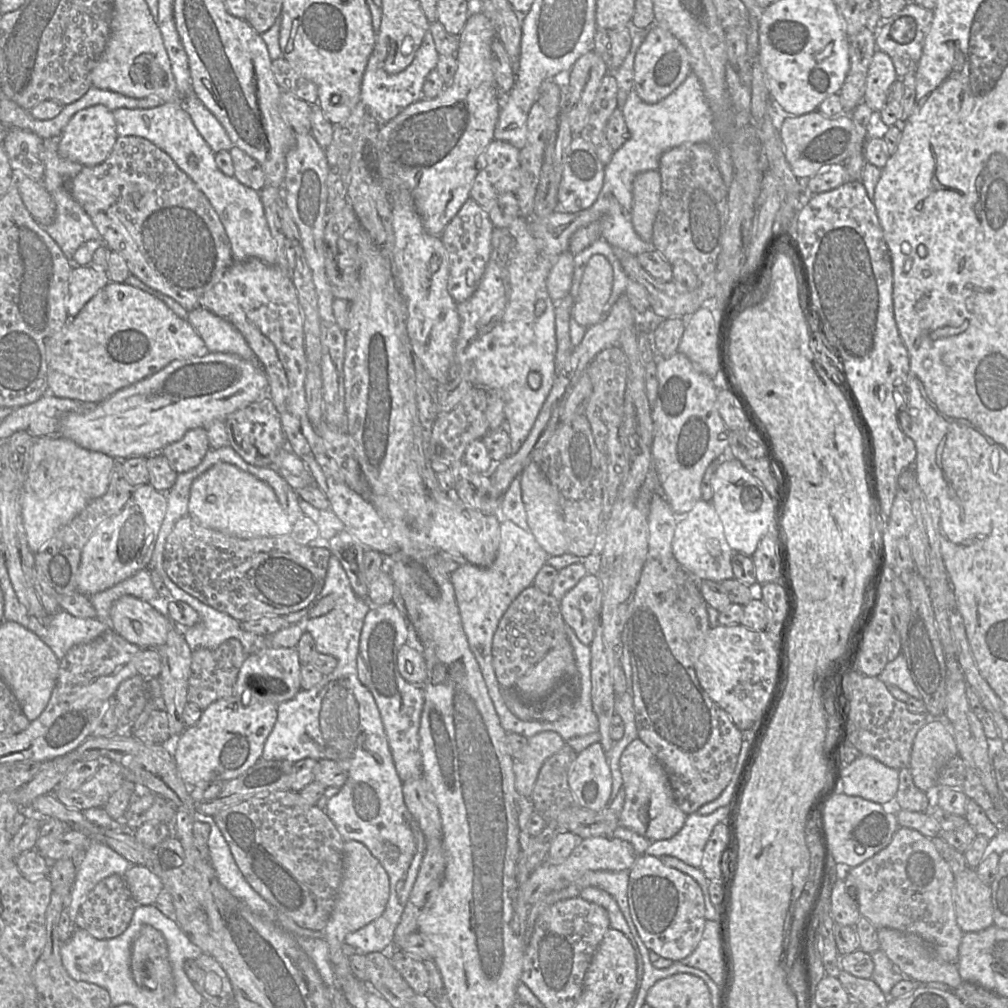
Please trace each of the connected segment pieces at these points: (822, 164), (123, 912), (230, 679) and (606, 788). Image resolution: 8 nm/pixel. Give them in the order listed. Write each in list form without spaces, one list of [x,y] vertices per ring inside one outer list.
[[[818,111],[785,118],[780,127],[784,153],[792,172],[800,180],[808,180],[819,171],[843,163],[856,152],[863,152],[867,130],[853,121],[851,113],[826,117]]]
[[[111,875],[99,882],[88,894],[80,906],[75,927],[86,930],[99,940],[118,937],[128,928],[136,906],[123,876]]]
[[[229,639],[214,650],[200,648],[192,651],[187,690],[188,702],[204,710],[214,701],[233,695],[239,670],[247,656],[237,639]]]
[[[600,742],[578,753],[569,769],[568,784],[579,807],[593,811],[607,807],[612,776]]]

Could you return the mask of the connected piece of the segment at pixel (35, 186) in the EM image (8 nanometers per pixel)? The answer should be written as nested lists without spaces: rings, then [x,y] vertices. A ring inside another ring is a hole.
[[[25,176],[17,189],[24,206],[41,227],[53,222],[55,203],[50,193],[42,185],[42,181]]]

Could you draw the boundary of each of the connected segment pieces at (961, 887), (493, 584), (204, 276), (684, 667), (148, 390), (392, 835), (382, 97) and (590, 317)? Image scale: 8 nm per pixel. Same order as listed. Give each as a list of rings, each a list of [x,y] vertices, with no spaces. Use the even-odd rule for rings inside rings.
[[[967,867],[955,876],[954,907],[957,924],[963,933],[979,932],[993,925],[991,887],[981,881],[975,869]]]
[[[501,519],[499,545],[493,563],[489,567],[478,567],[465,562],[450,574],[469,648],[480,667],[500,723],[506,733],[517,733],[526,738],[549,730],[549,727],[544,726],[546,721],[521,720],[507,707],[492,664],[492,640],[503,614],[524,589],[533,585],[536,574],[546,564],[547,558],[548,554],[530,531],[524,530],[510,520]]]
[[[118,136],[104,162],[96,166],[84,166],[72,179],[70,193],[91,218],[105,246],[125,259],[130,274],[173,298],[187,312],[200,307],[201,297],[234,263],[230,240],[207,197],[166,152],[145,138]],[[125,187],[129,188],[130,202],[119,200],[119,193]]]
[[[662,492],[655,493],[650,500],[648,516],[648,552],[646,561],[643,565],[641,575],[636,587],[630,612],[625,623],[622,638],[623,648],[628,645],[628,653],[632,671],[632,696],[635,712],[635,724],[638,738],[652,751],[657,760],[662,765],[679,808],[686,814],[695,813],[701,806],[716,799],[728,785],[736,767],[737,759],[742,744],[742,731],[733,723],[728,713],[716,704],[700,685],[692,660],[691,643],[696,638],[704,638],[709,631],[710,625],[707,614],[707,604],[704,601],[699,590],[699,581],[689,572],[687,572],[675,559],[672,552],[672,539],[678,522],[678,516],[672,511],[669,503],[664,498]]]
[[[207,352],[187,359],[173,360],[149,377],[118,390],[90,411],[66,414],[61,420],[57,435],[116,460],[148,457],[180,440],[190,429],[206,428],[214,420],[225,420],[234,411],[264,398],[269,398],[269,381],[256,359],[247,360],[231,353]]]
[[[331,555],[324,586],[316,599],[307,608],[287,616],[281,616],[285,617],[290,625],[303,623],[304,631],[313,637],[317,652],[335,657],[337,666],[330,674],[323,675],[321,681],[311,689],[301,689],[292,699],[277,705],[277,719],[264,743],[261,758],[264,760],[286,760],[293,763],[305,758],[330,759],[338,762],[346,769],[348,777],[345,784],[339,788],[336,795],[327,800],[324,810],[344,841],[355,840],[363,843],[380,862],[389,877],[390,893],[381,916],[359,930],[348,934],[344,943],[355,948],[360,954],[380,952],[390,955],[391,952],[388,950],[392,948],[395,930],[417,878],[426,850],[426,839],[404,803],[403,783],[394,765],[378,707],[369,689],[358,678],[357,656],[359,654],[360,635],[365,616],[371,607],[372,605],[367,599],[359,598],[354,593],[340,562]],[[325,596],[333,597],[335,600],[334,608],[323,616],[306,619],[310,610]]]
[[[429,31],[423,37],[412,63],[402,72],[390,75],[380,67],[375,51],[370,55],[361,84],[361,103],[381,123],[395,118],[406,107],[422,98],[422,87],[426,76],[436,68],[439,55]]]
[[[593,255],[582,276],[578,294],[573,300],[572,318],[588,328],[605,316],[605,306],[613,286],[613,269],[602,255]]]

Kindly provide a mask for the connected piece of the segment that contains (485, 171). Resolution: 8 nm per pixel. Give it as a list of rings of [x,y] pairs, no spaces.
[[[493,139],[482,154],[481,168],[478,170],[470,190],[473,199],[487,213],[500,195],[516,193],[520,185],[520,150],[510,143]]]

